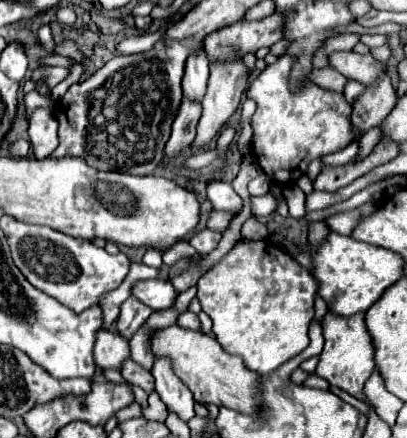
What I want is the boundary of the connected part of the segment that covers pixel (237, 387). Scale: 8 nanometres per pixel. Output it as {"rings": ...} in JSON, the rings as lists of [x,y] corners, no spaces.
{"rings":[[[172,324],[150,334],[150,348],[156,358],[170,360],[170,364],[174,366],[174,374],[178,374],[178,378],[186,382],[186,386],[190,386],[188,390],[194,394],[196,402],[226,406],[242,414],[254,414],[258,410],[260,374],[248,370],[242,358],[224,352],[222,346],[218,346],[216,338],[202,332],[190,332],[178,324]]]}

